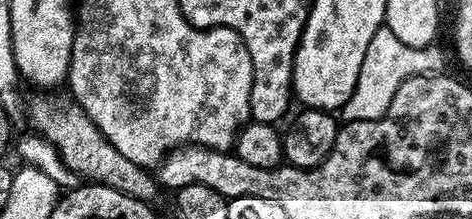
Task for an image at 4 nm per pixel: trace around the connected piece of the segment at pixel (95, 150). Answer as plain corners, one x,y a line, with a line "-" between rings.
37,93
32,100
28,100
25,107
28,124
36,134
56,148
65,167
80,179
97,185
108,185
111,189
121,191
139,201
154,202
154,197
161,193
156,178
152,174
150,177
147,174
150,172
144,166
129,163
129,159
125,159
125,155
121,155
121,151
117,151
117,147
113,147
113,143
109,143
105,135
101,135
93,119
89,119
79,105
68,98
65,100
51,96
55,95

